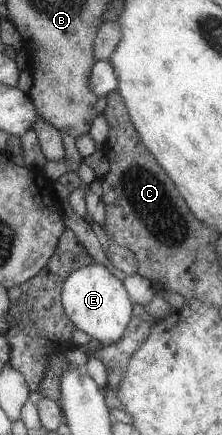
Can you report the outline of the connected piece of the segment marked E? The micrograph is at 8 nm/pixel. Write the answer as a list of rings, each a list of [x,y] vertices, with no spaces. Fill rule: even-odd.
[[[94,262],[71,271],[61,285],[59,297],[65,316],[75,329],[79,329],[99,343],[105,343],[105,346],[115,343],[123,335],[132,317],[132,302],[122,282],[109,273],[106,267]]]

